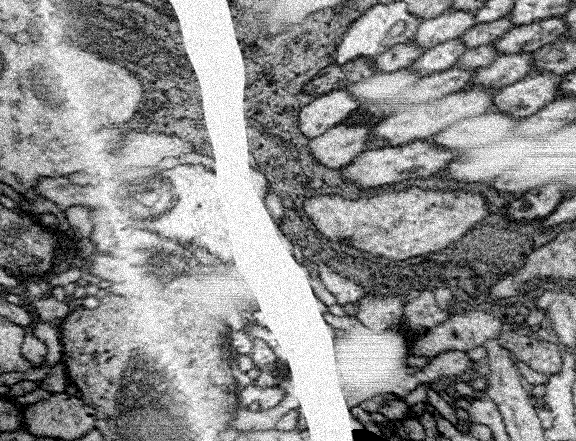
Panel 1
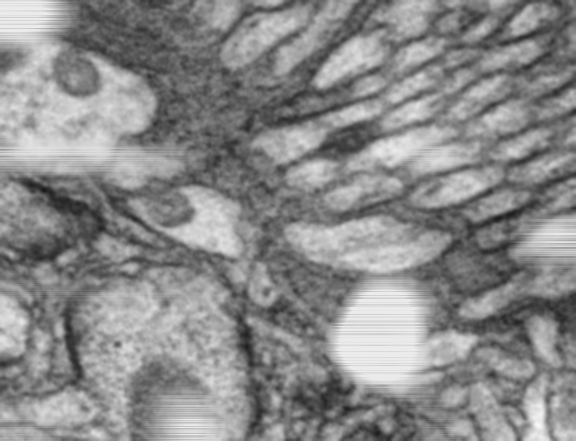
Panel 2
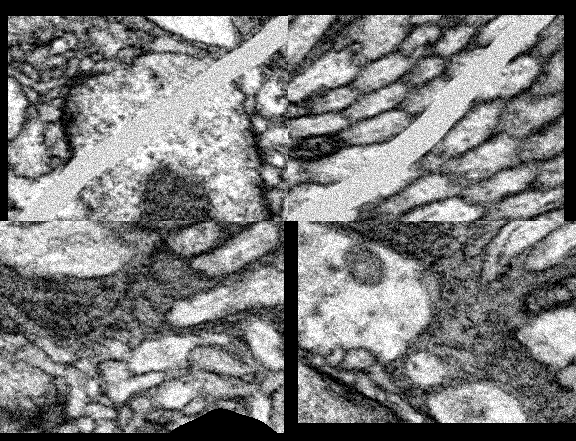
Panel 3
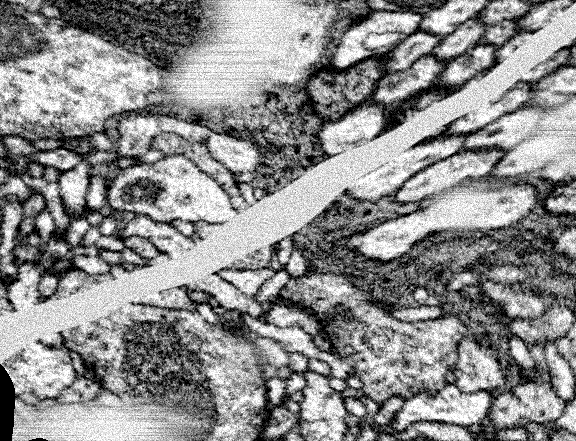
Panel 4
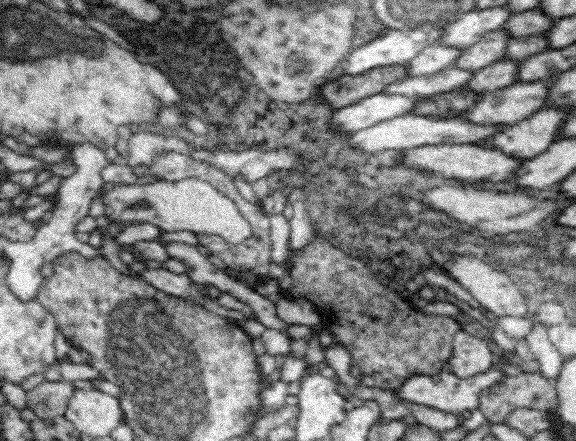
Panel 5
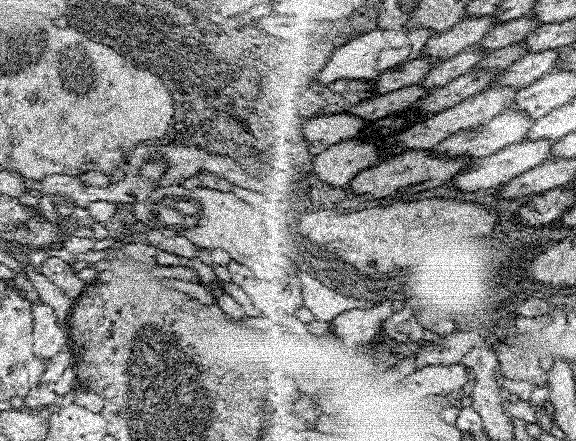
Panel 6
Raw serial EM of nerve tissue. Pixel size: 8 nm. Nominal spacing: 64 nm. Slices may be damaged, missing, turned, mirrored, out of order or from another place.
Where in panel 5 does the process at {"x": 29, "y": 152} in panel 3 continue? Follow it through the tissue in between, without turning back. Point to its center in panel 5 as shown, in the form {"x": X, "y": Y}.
{"x": 55, "y": 238}

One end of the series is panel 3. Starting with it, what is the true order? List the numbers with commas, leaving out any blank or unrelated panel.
3, 2, 1, 6, 4, 5

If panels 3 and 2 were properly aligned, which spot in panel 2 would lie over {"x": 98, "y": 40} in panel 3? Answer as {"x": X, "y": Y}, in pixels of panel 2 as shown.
{"x": 101, "y": 254}

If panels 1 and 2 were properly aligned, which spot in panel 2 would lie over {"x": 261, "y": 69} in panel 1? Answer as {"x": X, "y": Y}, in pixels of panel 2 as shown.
{"x": 233, "y": 92}

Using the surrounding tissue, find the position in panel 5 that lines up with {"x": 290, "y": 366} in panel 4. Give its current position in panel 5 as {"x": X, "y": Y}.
{"x": 288, "y": 358}

